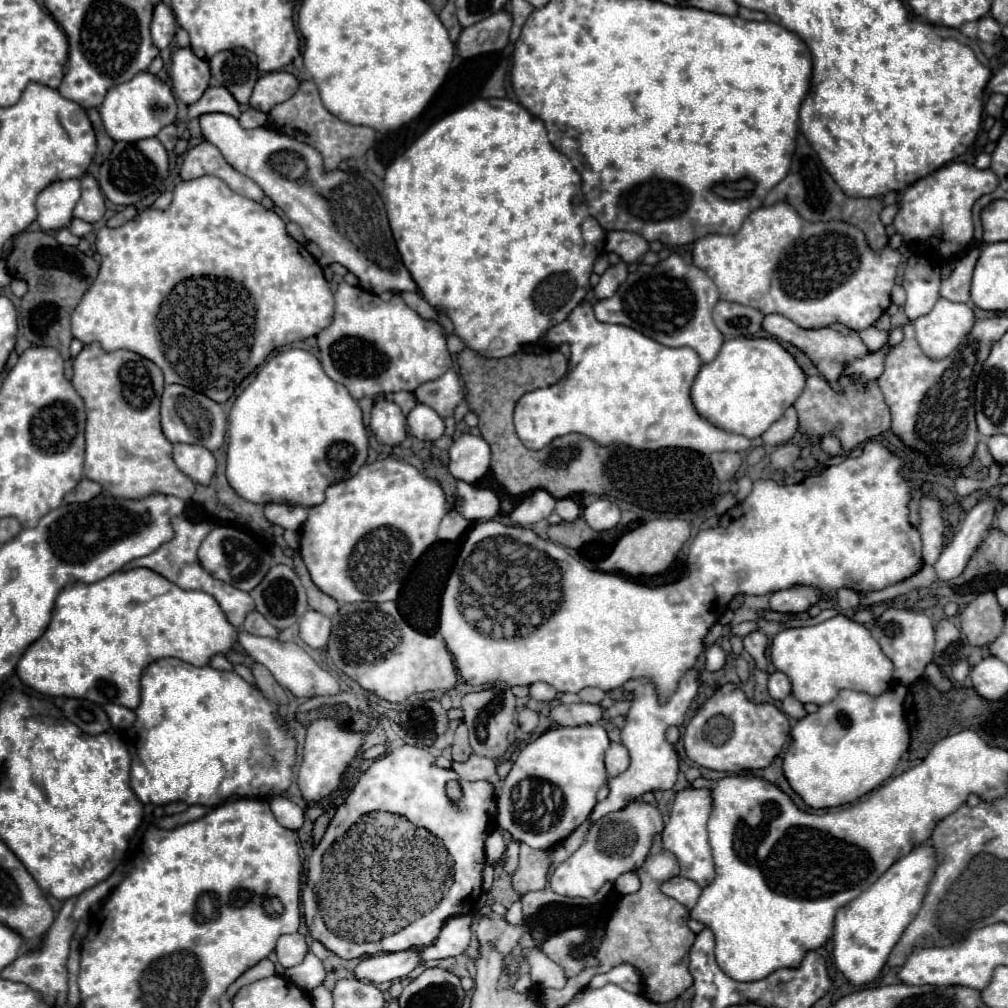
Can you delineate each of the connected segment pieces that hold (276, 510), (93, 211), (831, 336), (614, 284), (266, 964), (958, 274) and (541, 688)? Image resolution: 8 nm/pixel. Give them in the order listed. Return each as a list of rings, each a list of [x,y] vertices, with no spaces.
[[[267,505],[265,517],[273,525],[281,525],[283,529],[299,529],[307,519],[305,507],[291,507],[291,505]]]
[[[93,175],[81,177],[81,199],[73,209],[73,217],[95,223],[105,215],[105,197]]]
[[[765,315],[765,321],[763,321],[763,329],[773,335],[775,339],[779,341],[787,341],[787,343],[793,343],[797,349],[801,349],[813,363],[815,367],[821,371],[821,375],[831,383],[835,385],[837,379],[841,377],[843,373],[843,367],[851,361],[851,359],[857,359],[857,357],[863,357],[867,355],[867,347],[865,343],[853,333],[853,335],[841,335],[829,327],[821,327],[821,329],[803,329],[795,323],[791,323],[787,317],[783,315]]]
[[[619,261],[617,265],[611,265],[603,275],[599,285],[595,287],[595,299],[607,299],[611,297],[617,287],[623,283],[623,279],[627,279],[627,263]]]
[[[263,959],[263,961],[259,961],[257,965],[253,965],[251,969],[247,969],[231,987],[229,987],[229,991],[227,991],[227,995],[229,997],[233,997],[243,985],[247,985],[247,983],[253,983],[253,981],[259,981],[259,979],[265,979],[265,977],[271,977],[271,975],[275,975],[275,969],[273,969],[273,963],[269,961],[269,959]]]
[[[975,247],[961,255],[957,267],[951,271],[951,275],[941,283],[941,297],[949,301],[961,301],[969,303],[969,287],[971,287],[971,277],[973,277],[973,267],[979,257],[979,249]]]
[[[533,683],[529,691],[535,701],[553,701],[557,697],[557,691],[549,683]]]

